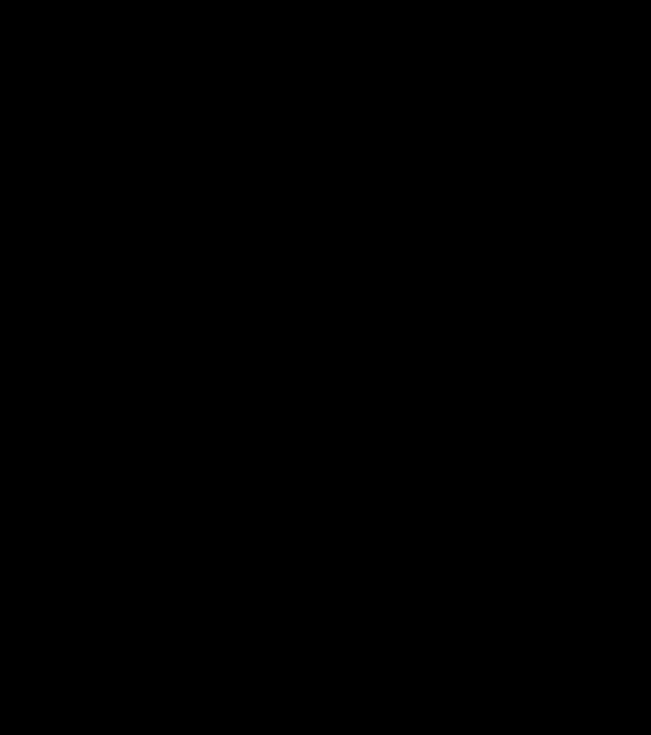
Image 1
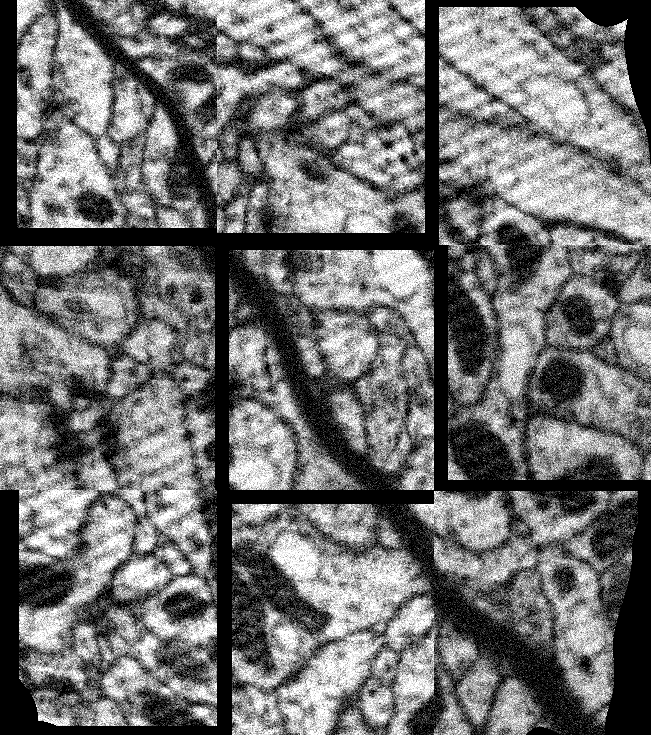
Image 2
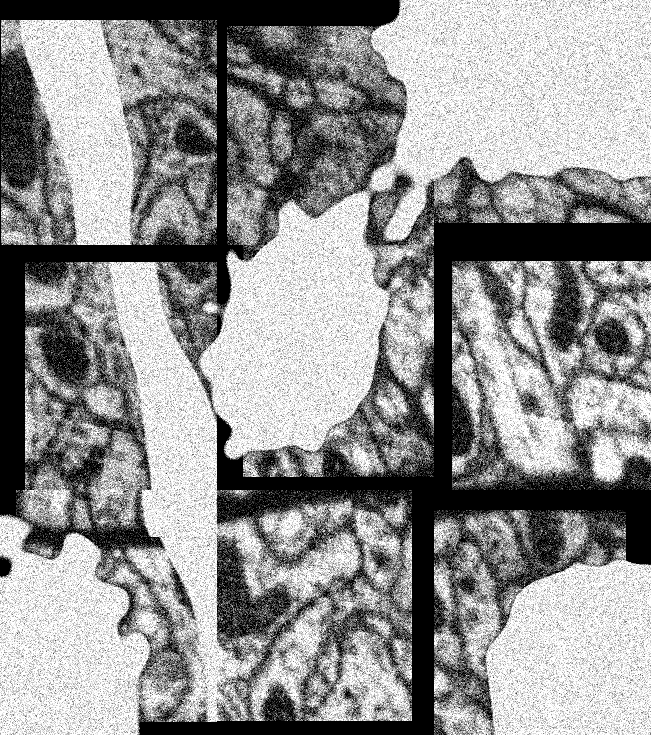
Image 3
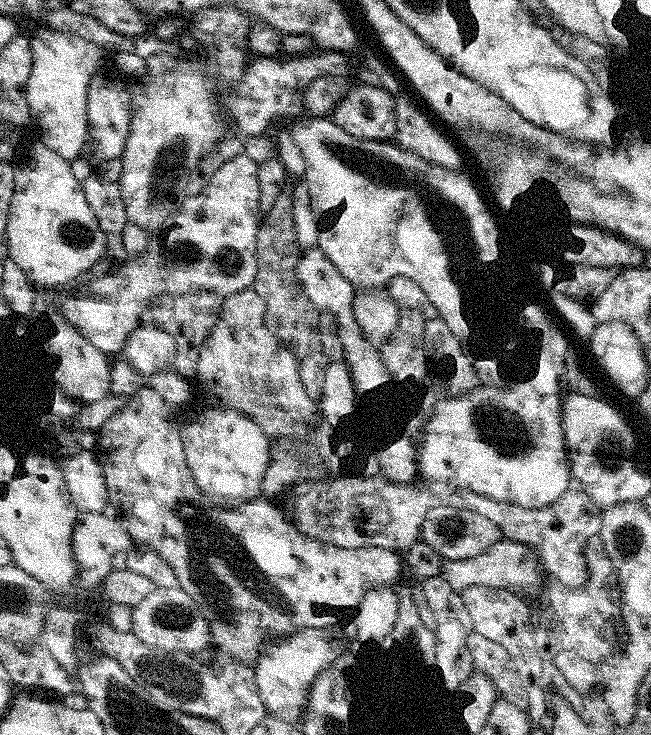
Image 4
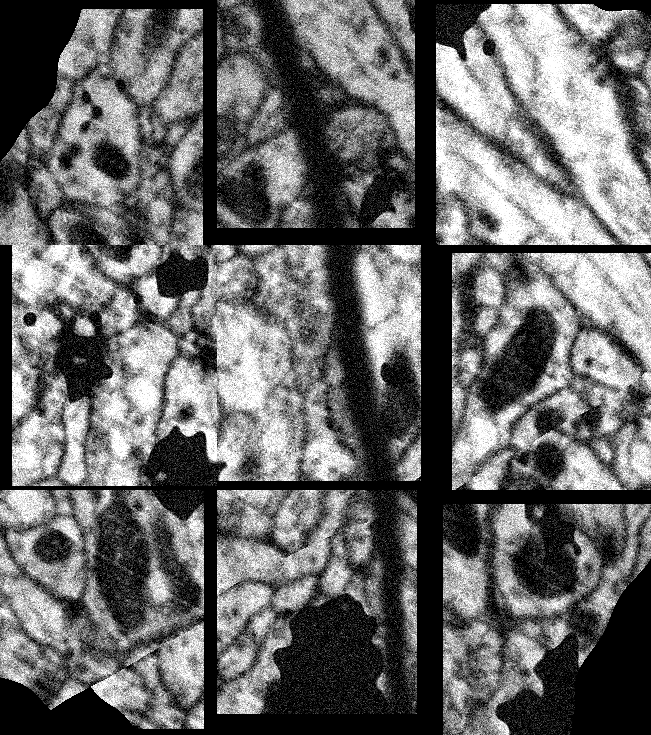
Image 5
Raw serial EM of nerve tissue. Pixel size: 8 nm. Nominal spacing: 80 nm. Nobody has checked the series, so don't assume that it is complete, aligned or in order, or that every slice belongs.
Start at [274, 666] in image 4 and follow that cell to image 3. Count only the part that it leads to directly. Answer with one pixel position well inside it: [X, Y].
[277, 708]

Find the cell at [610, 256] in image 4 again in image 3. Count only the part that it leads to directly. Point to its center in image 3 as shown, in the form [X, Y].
[611, 266]

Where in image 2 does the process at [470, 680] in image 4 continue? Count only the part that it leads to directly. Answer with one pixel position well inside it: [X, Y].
[477, 689]

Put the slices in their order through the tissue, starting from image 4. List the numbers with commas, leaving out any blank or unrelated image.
4, 2, 5, 3

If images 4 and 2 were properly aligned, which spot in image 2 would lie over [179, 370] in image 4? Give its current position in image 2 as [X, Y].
[193, 357]

